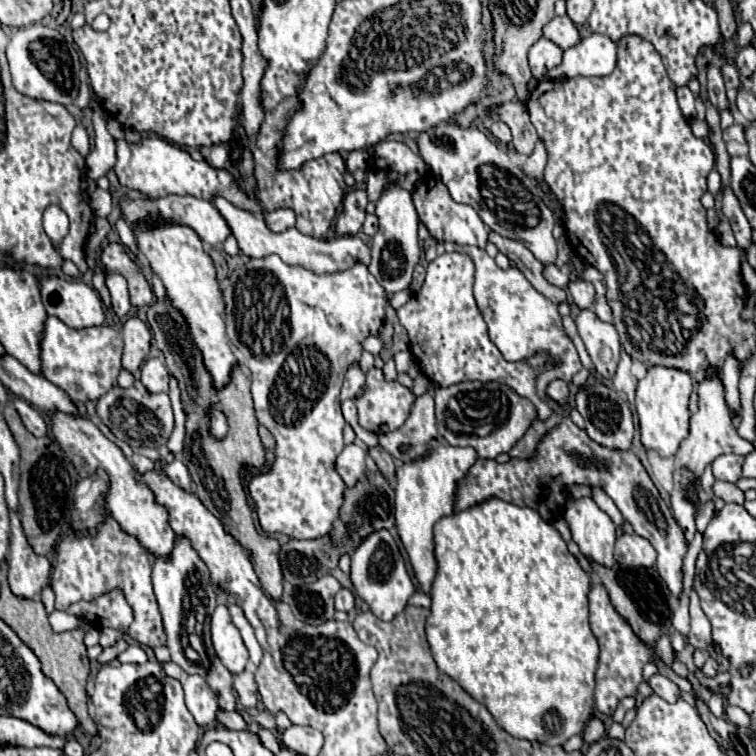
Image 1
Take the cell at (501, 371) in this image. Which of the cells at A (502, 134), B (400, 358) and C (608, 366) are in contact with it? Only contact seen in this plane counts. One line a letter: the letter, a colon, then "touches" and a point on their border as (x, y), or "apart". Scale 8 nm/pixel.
A: apart
B: touches (412, 356)
C: apart

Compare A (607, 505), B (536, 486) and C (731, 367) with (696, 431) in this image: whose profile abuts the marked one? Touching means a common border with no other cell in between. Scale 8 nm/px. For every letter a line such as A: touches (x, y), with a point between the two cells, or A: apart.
A: apart
B: touches (679, 524)
C: touches (724, 392)

